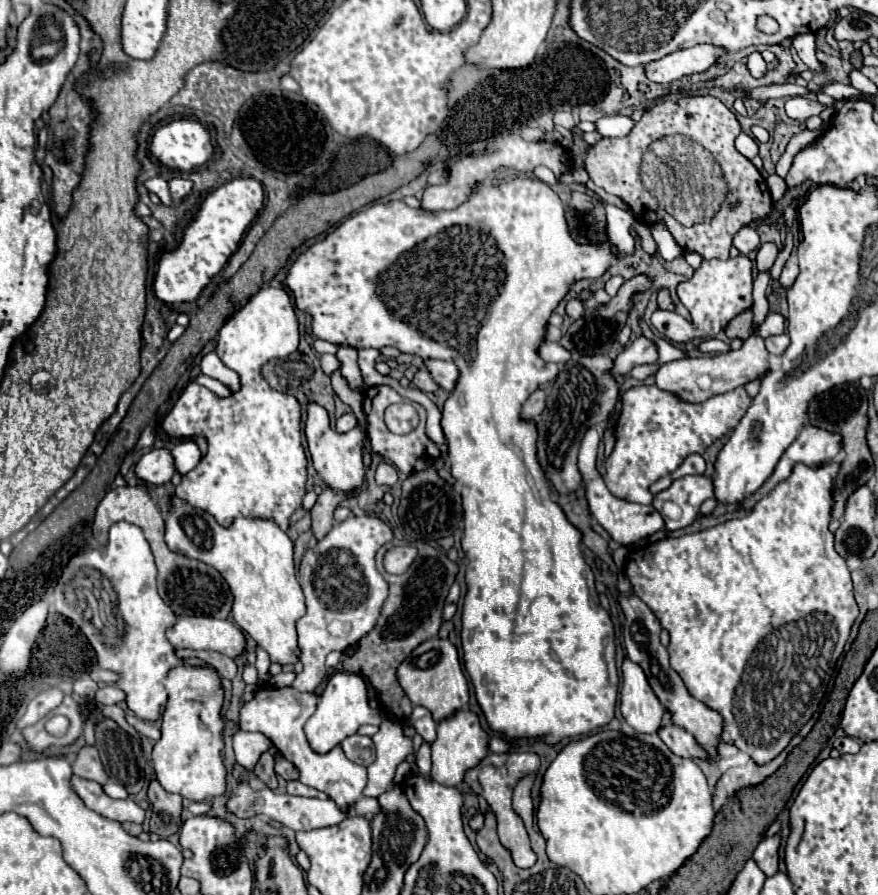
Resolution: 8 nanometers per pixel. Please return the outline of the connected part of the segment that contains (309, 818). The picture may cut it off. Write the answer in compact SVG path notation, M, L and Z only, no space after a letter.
M237 784L233 790L233 796L227 800L227 808L235 812L241 818L249 818L255 814L265 814L273 820L279 820L291 830L311 830L311 828L323 828L323 826L333 826L339 824L341 820L347 818L347 810L337 808L333 800L325 798L305 798L305 796L289 796L289 794L275 794L271 788L251 788L249 784Z

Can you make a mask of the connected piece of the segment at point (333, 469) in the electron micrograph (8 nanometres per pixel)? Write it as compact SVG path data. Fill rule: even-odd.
M309 400L307 404L307 422L305 422L305 436L307 436L307 444L309 444L309 452L311 452L311 460L313 466L317 470L317 474L321 476L321 480L331 486L333 490L353 490L357 486L363 484L363 476L365 476L365 468L363 468L363 460L361 460L361 450L363 450L363 432L361 428L353 428L347 434L339 434L333 432L329 426L329 414L323 406L319 406L317 402Z

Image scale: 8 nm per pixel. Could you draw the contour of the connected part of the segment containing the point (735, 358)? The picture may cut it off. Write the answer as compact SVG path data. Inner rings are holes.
M757 272L755 282L753 282L753 332L745 340L745 344L739 350L731 350L727 354L717 354L717 356L701 356L701 358L685 358L685 360L675 360L663 364L657 374L655 374L655 384L667 392L673 392L681 396L687 402L703 402L715 394L723 394L729 390L735 390L737 386L743 386L751 380L763 378L771 366L769 366L769 352L763 344L763 338L759 336L759 326L769 313L769 303L767 301L767 286L769 286L769 272Z

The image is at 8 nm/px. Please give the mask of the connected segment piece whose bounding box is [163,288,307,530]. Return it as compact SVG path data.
M263 288L255 294L235 316L231 316L217 336L217 354L225 366L235 370L241 378L241 390L229 398L217 398L203 386L187 386L171 412L163 420L163 430L175 438L193 438L203 434L207 438L207 452L189 474L183 476L175 494L191 506L201 508L217 518L219 524L229 526L235 516L273 518L281 530L289 528L293 512L299 508L307 482L307 458L301 446L301 410L293 396L277 394L261 376L261 366L271 358L285 358L299 346L299 322L291 296L285 288Z

